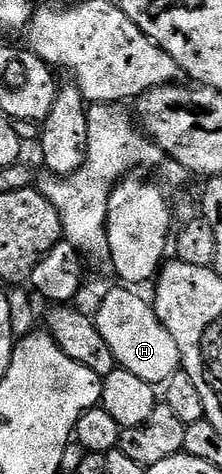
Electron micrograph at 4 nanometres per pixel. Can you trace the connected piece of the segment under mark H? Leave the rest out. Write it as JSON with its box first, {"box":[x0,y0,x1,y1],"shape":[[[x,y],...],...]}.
{"box":[94,287,181,387],"shape":[[[128,287],[119,288],[110,290],[94,312],[98,335],[105,340],[119,368],[130,371],[130,375],[138,375],[138,379],[154,387],[163,386],[181,368],[178,343],[174,343],[170,331],[166,331],[156,317],[155,308],[136,294],[139,292]]]}

